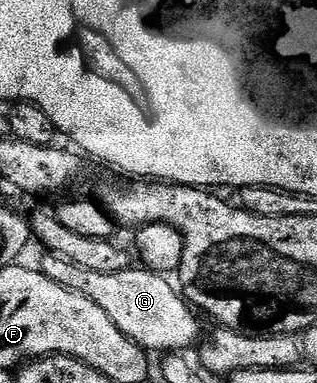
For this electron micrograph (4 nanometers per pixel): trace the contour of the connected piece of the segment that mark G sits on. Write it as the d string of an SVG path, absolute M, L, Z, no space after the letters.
M45 254L43 258L44 260L38 263L38 270L47 279L62 285L67 291L82 293L86 297L86 301L94 301L94 305L98 305L98 309L102 309L102 313L106 313L106 317L110 317L110 321L114 321L114 325L118 325L118 329L122 329L124 336L131 343L137 343L143 347L145 352L184 353L187 352L187 347L192 347L195 343L197 346L202 335L200 323L196 320L198 318L197 312L193 310L188 300L173 284L173 288L168 284L169 280L165 276L141 269L136 265L129 267L127 271L119 271L118 273L94 273L87 269L78 269L78 265L70 265L70 261L62 261L54 255Z

